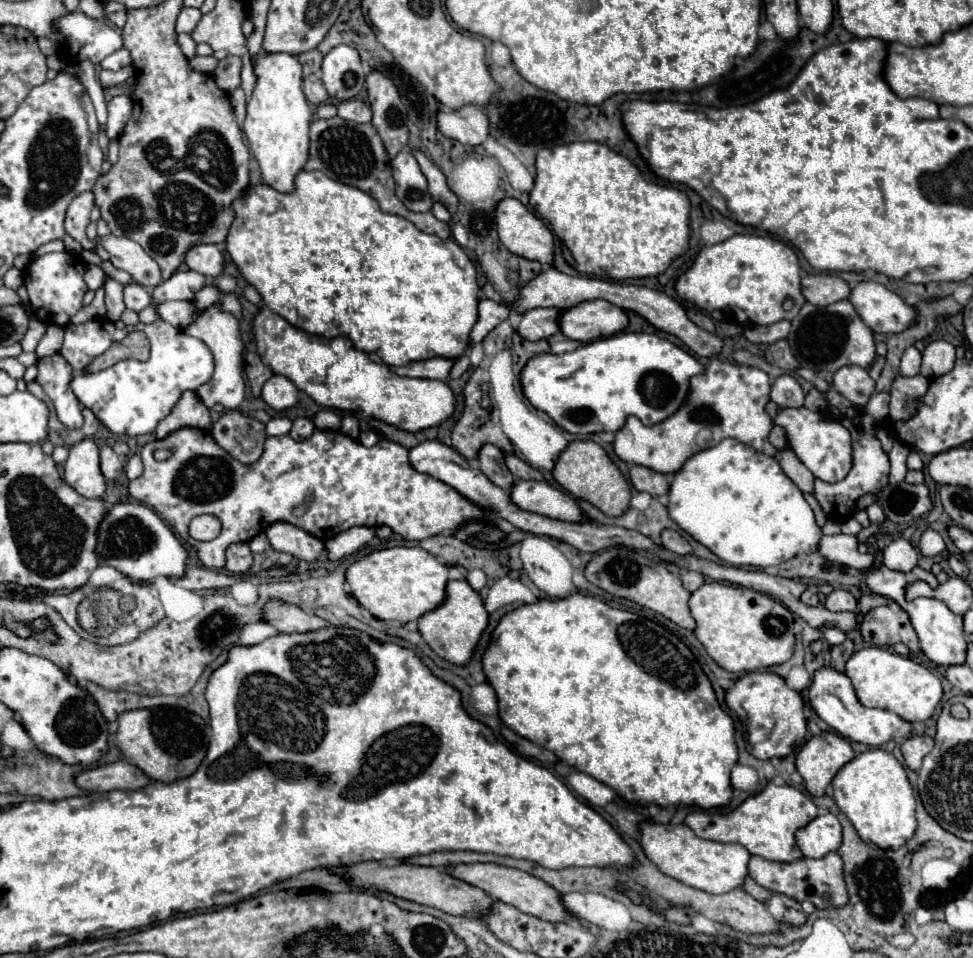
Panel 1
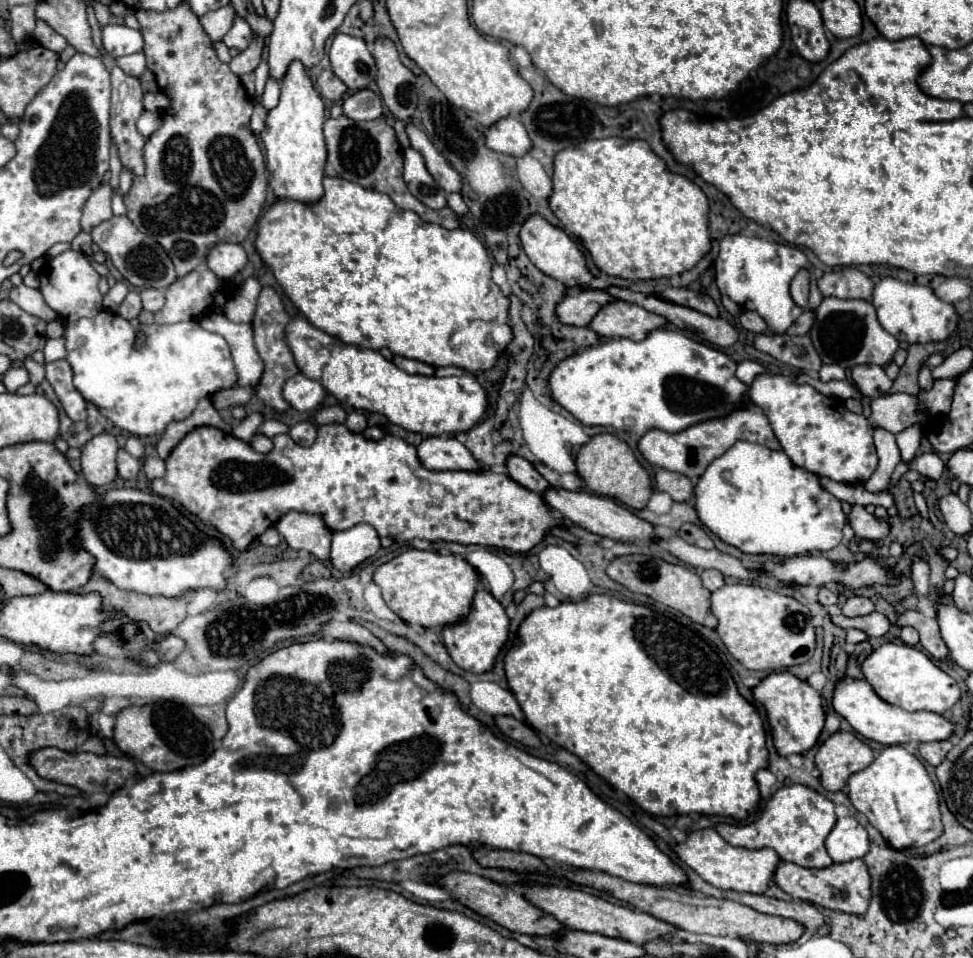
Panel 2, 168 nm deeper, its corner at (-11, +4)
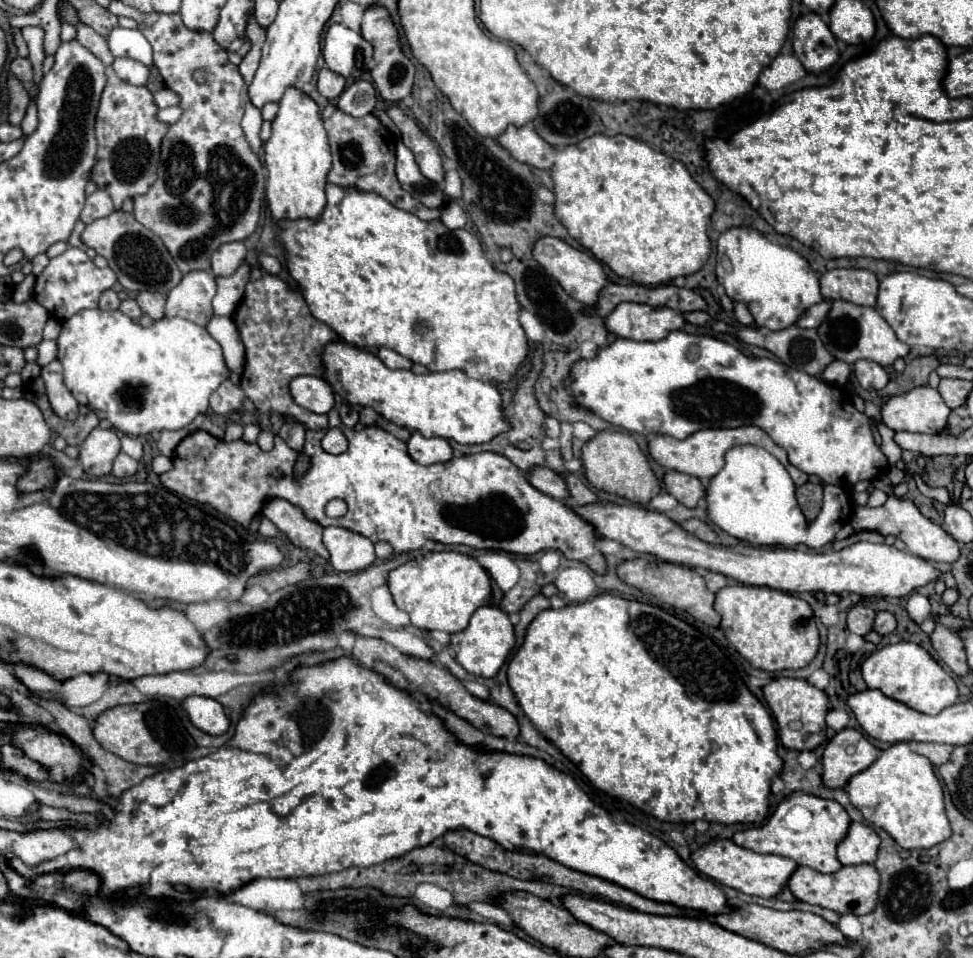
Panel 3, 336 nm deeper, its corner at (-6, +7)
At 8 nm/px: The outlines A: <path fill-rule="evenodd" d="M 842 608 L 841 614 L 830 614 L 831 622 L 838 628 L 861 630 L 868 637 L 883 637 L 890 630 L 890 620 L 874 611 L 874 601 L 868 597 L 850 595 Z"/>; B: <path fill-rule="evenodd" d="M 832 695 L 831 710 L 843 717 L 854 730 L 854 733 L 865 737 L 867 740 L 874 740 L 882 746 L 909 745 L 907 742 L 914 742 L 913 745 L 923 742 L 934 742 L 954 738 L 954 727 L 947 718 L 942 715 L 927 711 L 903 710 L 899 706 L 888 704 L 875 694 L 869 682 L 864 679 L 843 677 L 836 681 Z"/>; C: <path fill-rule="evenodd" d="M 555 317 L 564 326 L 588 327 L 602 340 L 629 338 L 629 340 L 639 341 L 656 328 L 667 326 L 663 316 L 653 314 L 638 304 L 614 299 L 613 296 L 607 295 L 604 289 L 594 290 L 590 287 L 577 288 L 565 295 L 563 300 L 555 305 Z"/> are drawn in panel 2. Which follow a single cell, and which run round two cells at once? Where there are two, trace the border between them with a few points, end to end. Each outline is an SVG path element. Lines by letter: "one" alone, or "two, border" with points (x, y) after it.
A: two, border (873, 611), (865, 615), (854, 616), (841, 613)
B: one
C: two, border (613, 298), (592, 316), (588, 321), (588, 326)

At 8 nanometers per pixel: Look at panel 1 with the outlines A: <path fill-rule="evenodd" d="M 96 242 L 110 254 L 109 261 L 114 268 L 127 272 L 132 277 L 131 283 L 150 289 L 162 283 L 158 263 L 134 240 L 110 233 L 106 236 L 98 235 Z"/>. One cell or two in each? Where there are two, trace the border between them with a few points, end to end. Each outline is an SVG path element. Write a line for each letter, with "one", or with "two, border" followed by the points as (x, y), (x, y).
A: one

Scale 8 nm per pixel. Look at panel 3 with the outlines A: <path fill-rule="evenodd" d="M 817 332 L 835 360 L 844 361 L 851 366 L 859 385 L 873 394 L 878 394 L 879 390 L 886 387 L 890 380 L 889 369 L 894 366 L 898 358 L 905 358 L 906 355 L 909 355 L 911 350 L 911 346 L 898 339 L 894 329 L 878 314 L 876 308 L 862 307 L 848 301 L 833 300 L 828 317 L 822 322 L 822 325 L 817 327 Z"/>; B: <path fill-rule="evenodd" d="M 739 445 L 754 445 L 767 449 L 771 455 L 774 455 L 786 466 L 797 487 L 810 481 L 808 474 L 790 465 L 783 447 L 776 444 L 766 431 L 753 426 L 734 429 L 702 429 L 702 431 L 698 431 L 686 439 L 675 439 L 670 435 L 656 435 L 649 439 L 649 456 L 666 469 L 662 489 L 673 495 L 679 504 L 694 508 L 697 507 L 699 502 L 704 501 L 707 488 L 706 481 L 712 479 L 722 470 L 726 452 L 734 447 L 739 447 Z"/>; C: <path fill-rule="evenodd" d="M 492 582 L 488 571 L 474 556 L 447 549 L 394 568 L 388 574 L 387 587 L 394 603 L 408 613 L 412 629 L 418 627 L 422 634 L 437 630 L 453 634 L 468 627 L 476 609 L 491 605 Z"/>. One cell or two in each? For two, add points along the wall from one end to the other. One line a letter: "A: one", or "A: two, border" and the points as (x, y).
A: two, border (852, 366), (858, 359), (866, 358), (888, 369)
B: two, border (666, 471), (670, 469), (685, 472), (705, 481)
C: one

